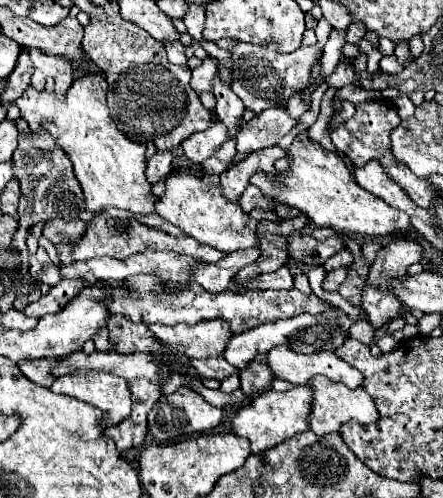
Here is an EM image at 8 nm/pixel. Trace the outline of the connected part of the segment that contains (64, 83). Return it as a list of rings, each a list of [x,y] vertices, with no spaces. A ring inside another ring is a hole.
[[[27,49],[33,61],[33,77],[31,77],[31,85],[35,89],[43,89],[45,81],[51,77],[55,79],[55,93],[59,93],[59,97],[63,97],[63,93],[71,87],[73,75],[75,75],[75,65],[65,61],[59,55],[45,55],[39,49]]]

